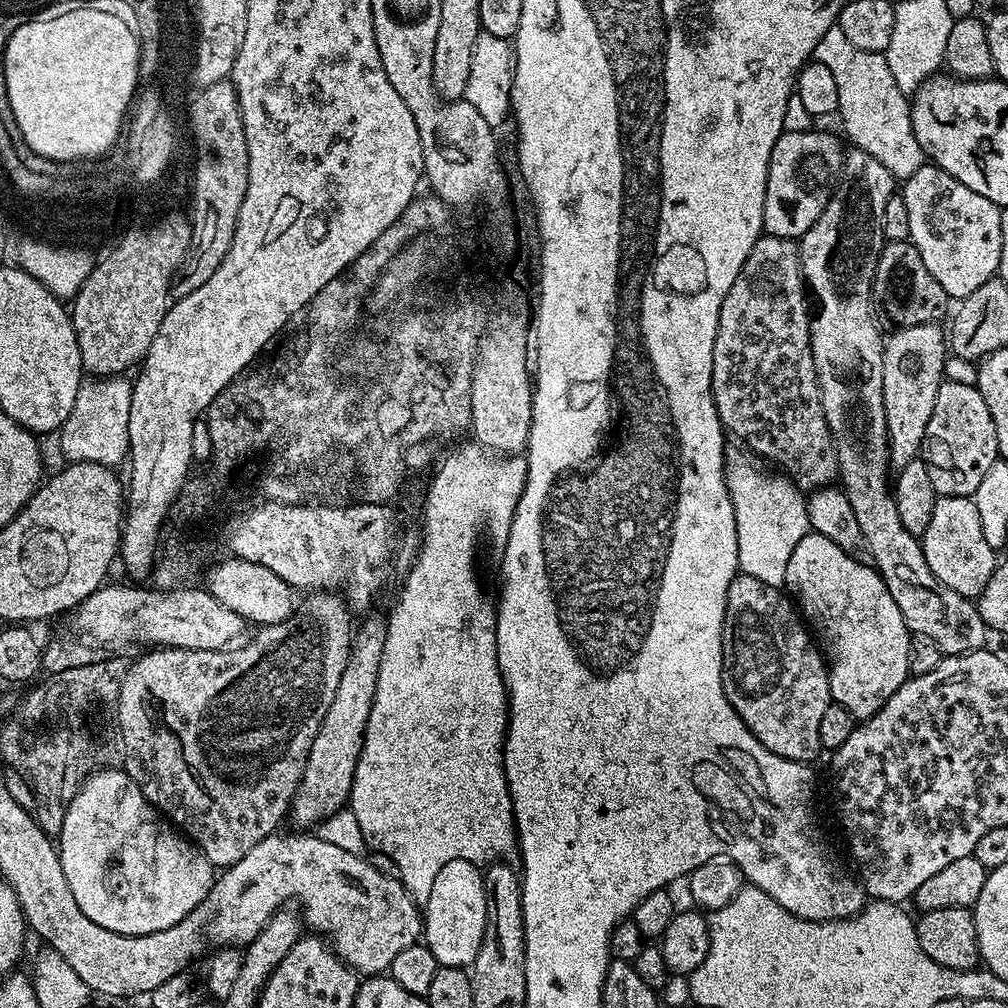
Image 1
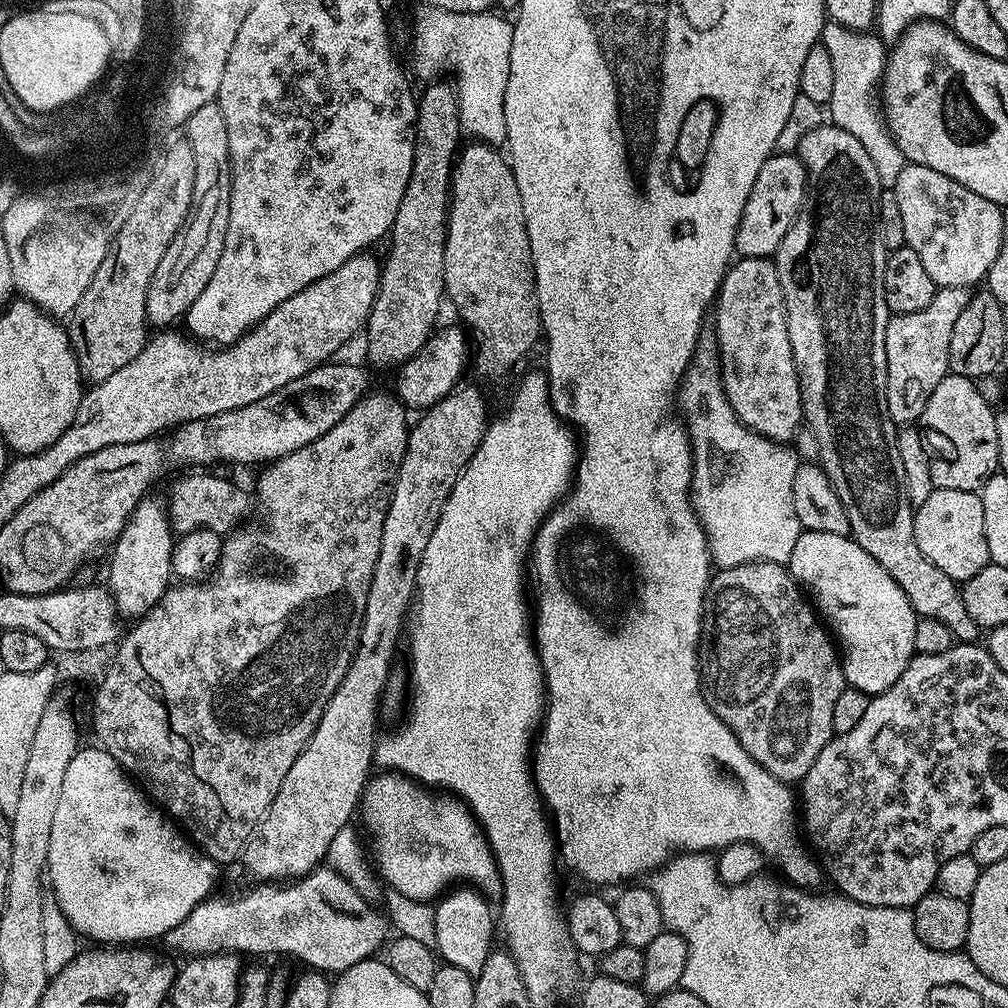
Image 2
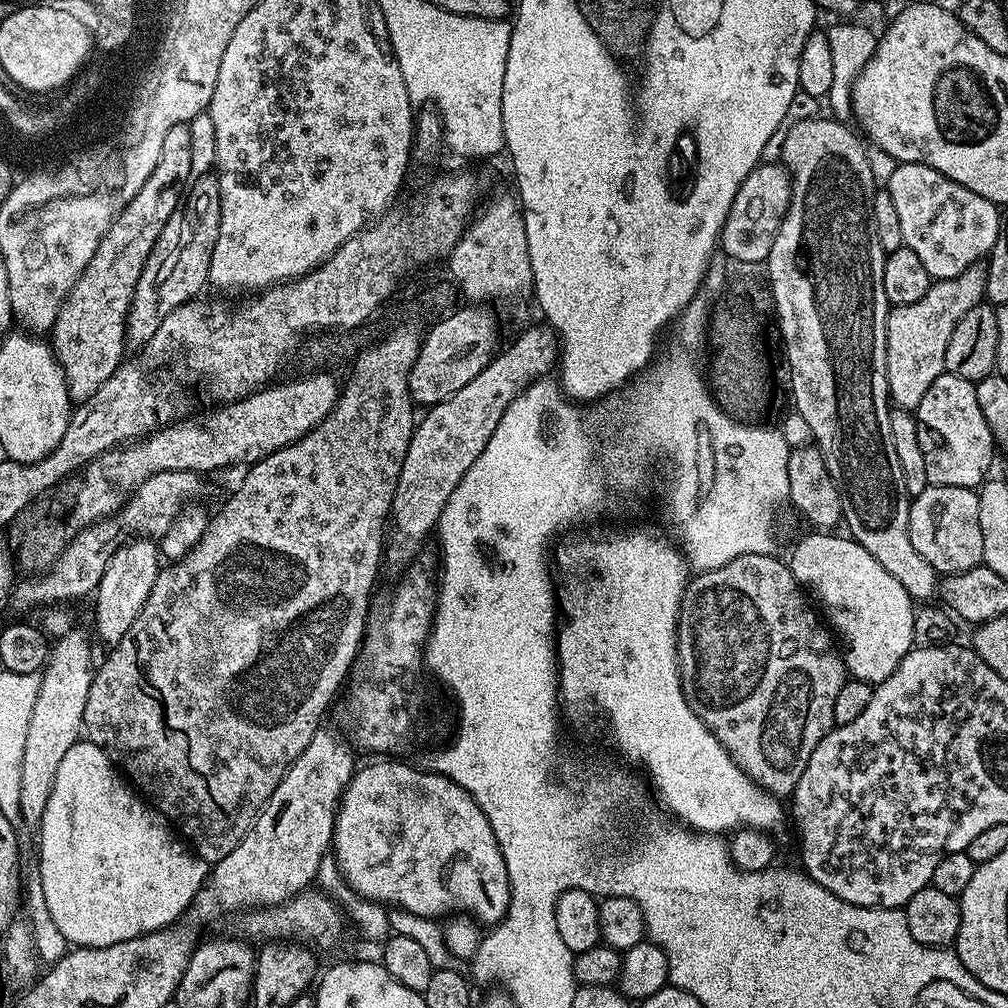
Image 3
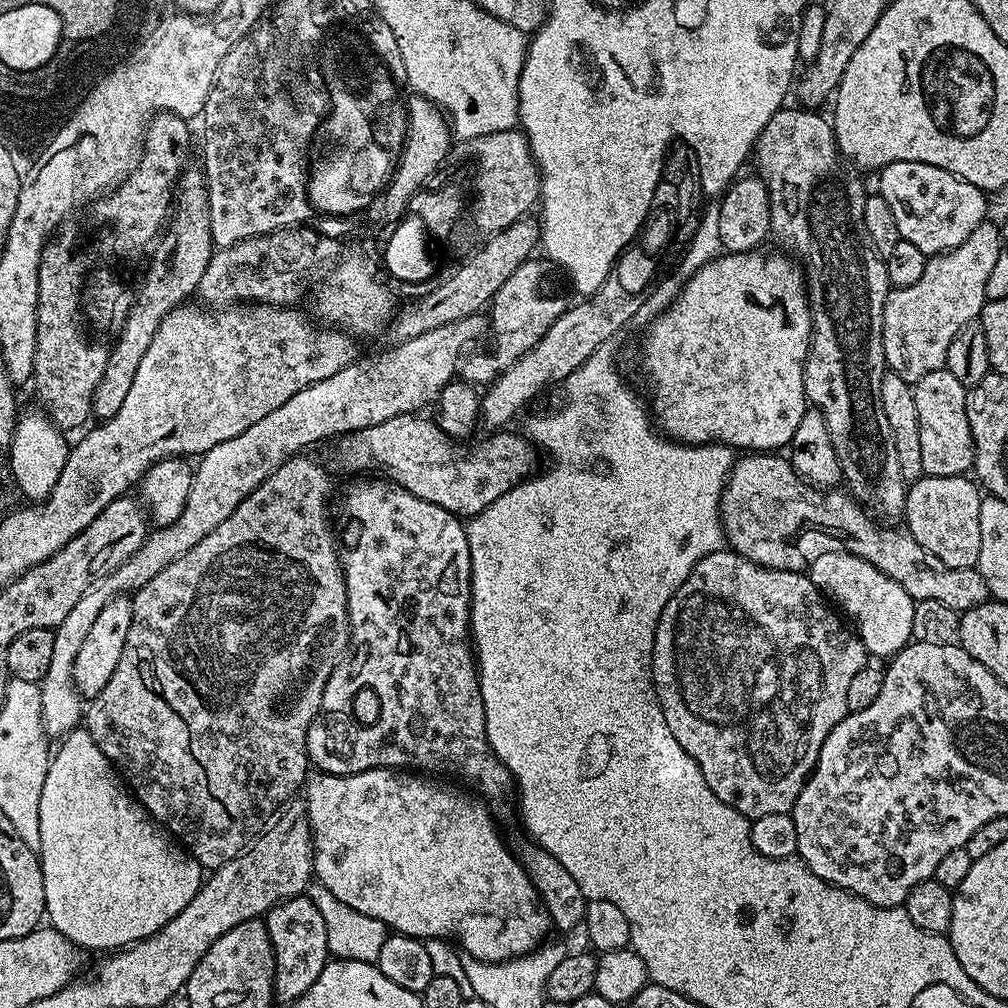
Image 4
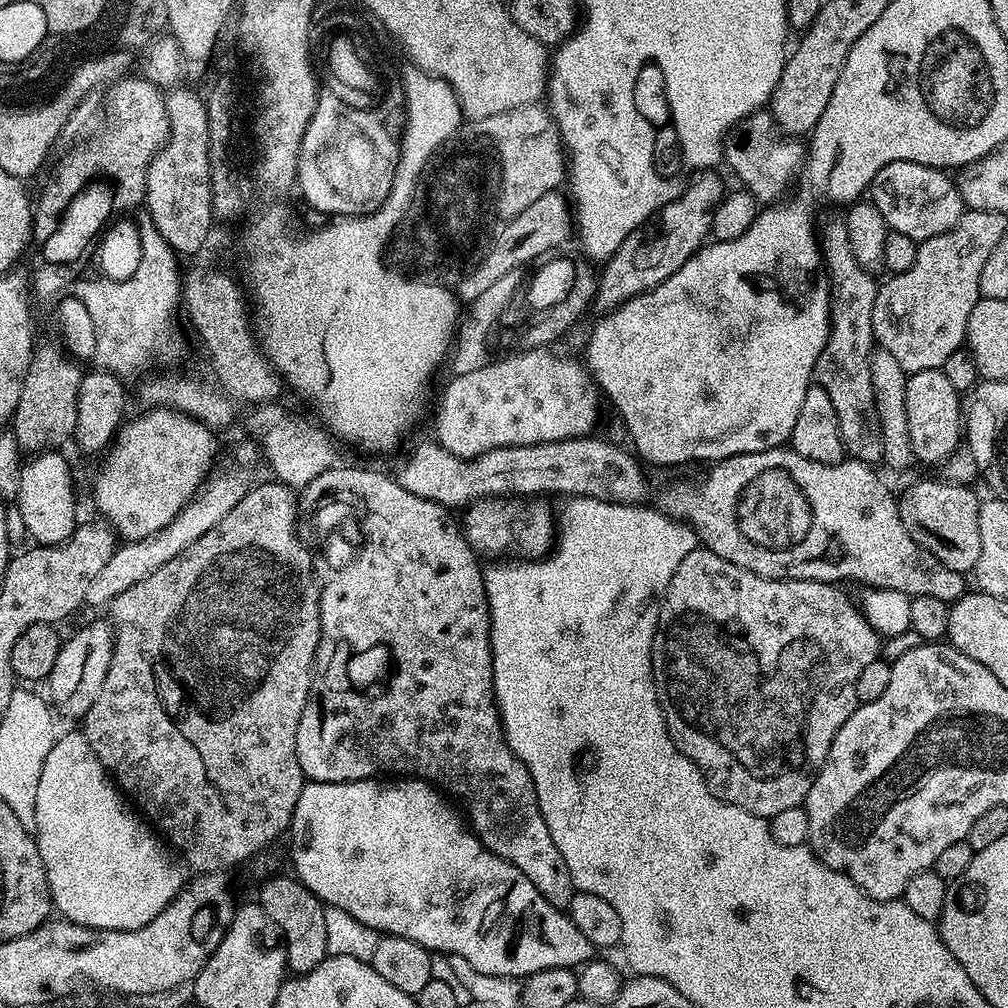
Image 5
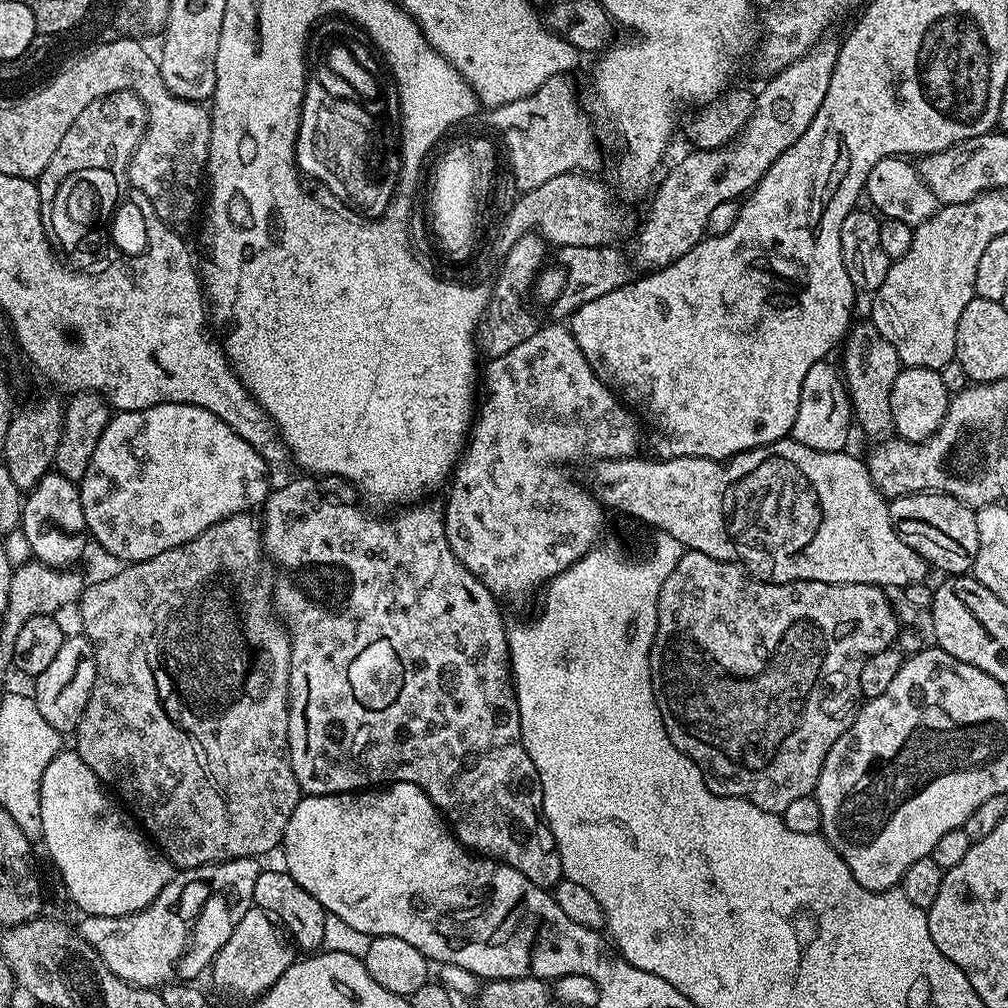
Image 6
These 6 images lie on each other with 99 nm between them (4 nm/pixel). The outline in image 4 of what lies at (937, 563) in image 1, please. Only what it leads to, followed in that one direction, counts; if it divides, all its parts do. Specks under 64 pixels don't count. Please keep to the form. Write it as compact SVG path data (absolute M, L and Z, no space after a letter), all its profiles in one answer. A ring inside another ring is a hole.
M923 475L907 485L902 520L906 531L927 552L934 554L934 558L946 562L946 566L974 568L978 562L978 550L982 550L982 529L978 526L981 499L977 481L967 475Z

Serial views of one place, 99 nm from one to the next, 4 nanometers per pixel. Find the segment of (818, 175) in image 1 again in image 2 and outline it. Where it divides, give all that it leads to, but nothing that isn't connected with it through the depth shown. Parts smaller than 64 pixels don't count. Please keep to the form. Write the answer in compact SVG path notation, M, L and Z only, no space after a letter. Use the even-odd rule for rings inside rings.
M780 155L769 156L762 170L758 170L754 190L746 200L744 214L740 219L740 229L736 235L736 252L741 257L771 257L782 238L786 238L794 222L802 215L802 209L805 207L804 194L808 188L808 176L810 177L809 169L799 155Z

